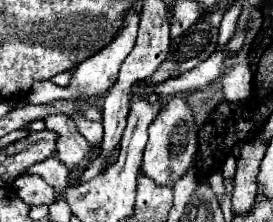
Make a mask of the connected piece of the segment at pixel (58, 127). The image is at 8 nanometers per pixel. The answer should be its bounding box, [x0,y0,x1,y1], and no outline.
[44,114,92,170]

